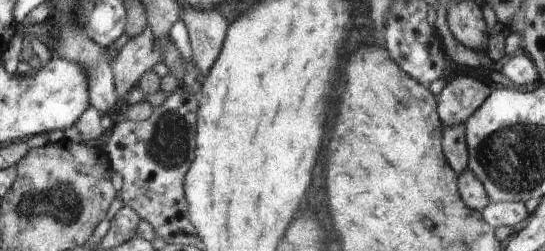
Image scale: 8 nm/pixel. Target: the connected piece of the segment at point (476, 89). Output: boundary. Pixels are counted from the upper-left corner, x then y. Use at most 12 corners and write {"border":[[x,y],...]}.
{"border":[[457,75],[442,89],[440,119],[466,120],[491,94],[488,83]]}

